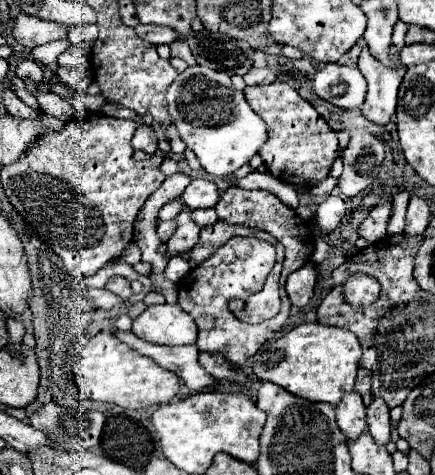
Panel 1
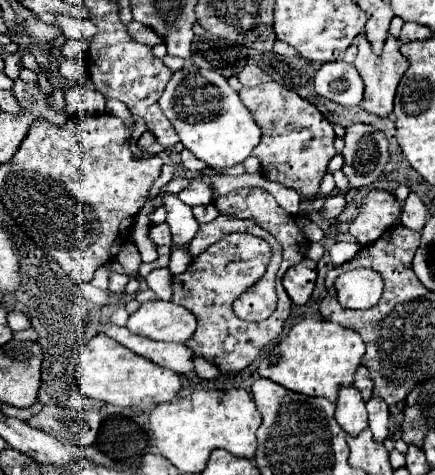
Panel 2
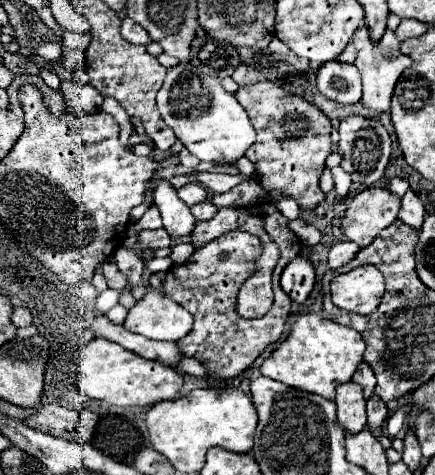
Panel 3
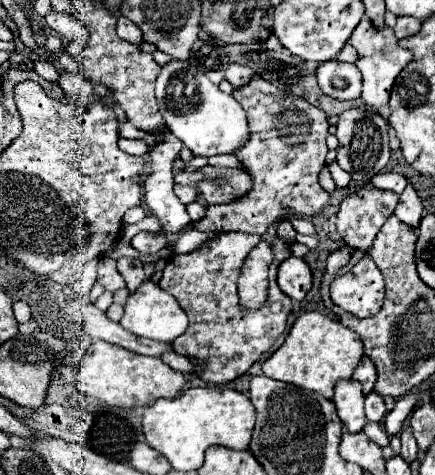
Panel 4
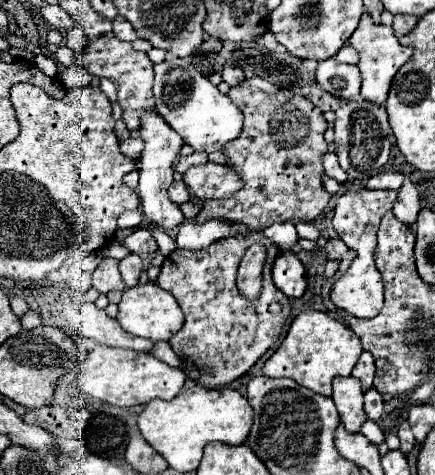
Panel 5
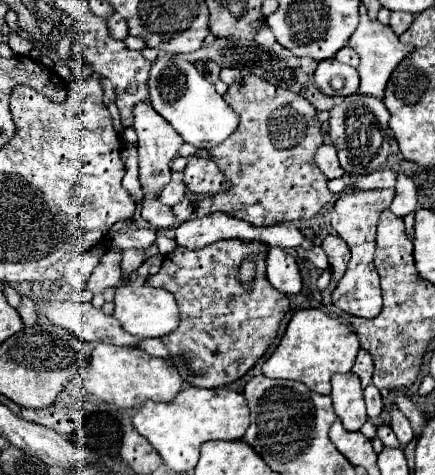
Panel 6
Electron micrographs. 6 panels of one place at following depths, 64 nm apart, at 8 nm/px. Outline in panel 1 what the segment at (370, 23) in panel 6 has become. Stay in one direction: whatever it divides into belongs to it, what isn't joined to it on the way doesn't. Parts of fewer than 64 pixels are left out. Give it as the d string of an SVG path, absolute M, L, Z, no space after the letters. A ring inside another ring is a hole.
M394 44L390 46L390 60L392 66L382 64L370 54L366 46L362 48L362 54L358 58L358 70L368 82L368 94L362 106L362 114L368 120L374 120L374 124L390 122L392 114L396 112L398 86L404 78L406 68L398 64L398 48Z

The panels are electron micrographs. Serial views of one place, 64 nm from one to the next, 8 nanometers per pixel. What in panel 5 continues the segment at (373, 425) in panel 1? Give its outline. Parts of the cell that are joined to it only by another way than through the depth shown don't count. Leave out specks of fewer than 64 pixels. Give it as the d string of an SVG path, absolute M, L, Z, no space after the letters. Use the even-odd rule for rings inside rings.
M370 388L368 392L364 392L364 410L370 420L378 420L382 416L384 400L376 388Z

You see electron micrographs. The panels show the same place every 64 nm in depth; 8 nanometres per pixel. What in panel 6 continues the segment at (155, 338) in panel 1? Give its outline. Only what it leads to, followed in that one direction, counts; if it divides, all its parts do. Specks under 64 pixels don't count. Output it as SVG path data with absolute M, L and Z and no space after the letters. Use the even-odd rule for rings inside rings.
M120 284L114 296L114 316L120 320L120 326L130 332L132 336L140 338L160 338L172 332L178 326L178 306L170 292L164 288L150 288L150 286L132 286Z

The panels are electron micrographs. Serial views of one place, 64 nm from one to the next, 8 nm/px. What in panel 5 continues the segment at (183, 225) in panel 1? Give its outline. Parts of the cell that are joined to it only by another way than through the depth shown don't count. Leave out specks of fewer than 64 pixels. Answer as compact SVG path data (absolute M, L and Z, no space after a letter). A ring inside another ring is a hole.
M144 112L144 116L140 116L140 138L144 142L144 150L138 162L138 172L140 172L140 186L138 186L138 196L140 196L140 204L142 204L142 214L150 220L152 226L160 228L160 230L172 230L178 224L184 222L184 216L178 208L178 204L172 204L168 200L168 184L172 184L172 166L174 160L182 148L182 140L176 132L172 132L172 128L168 128L166 120L162 120L162 116L158 116L158 112Z

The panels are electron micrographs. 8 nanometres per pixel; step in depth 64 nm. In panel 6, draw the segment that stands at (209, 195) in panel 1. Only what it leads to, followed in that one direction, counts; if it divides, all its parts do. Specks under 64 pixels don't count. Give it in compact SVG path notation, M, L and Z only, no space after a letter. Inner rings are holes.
M170 182L168 186L162 188L162 192L156 196L156 200L160 200L162 204L168 204L168 206L174 206L184 198L184 192L186 192L186 186L182 182Z

